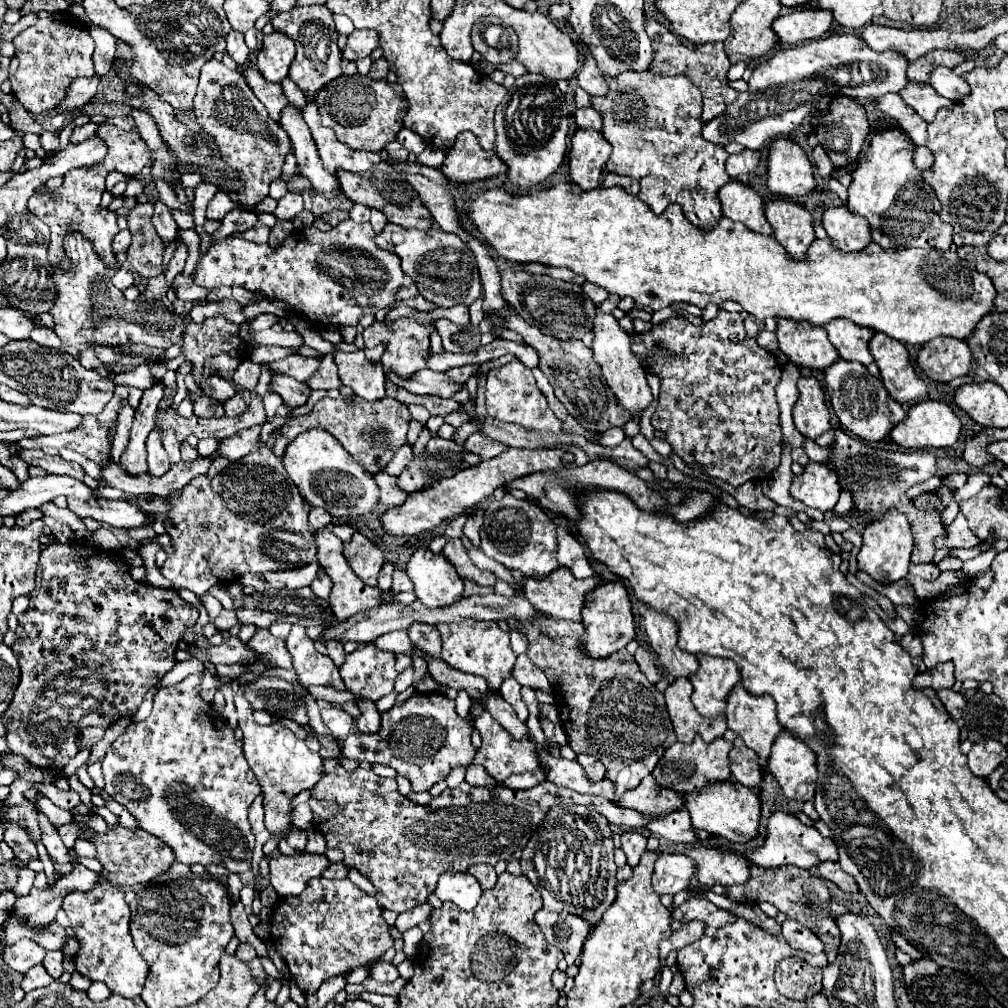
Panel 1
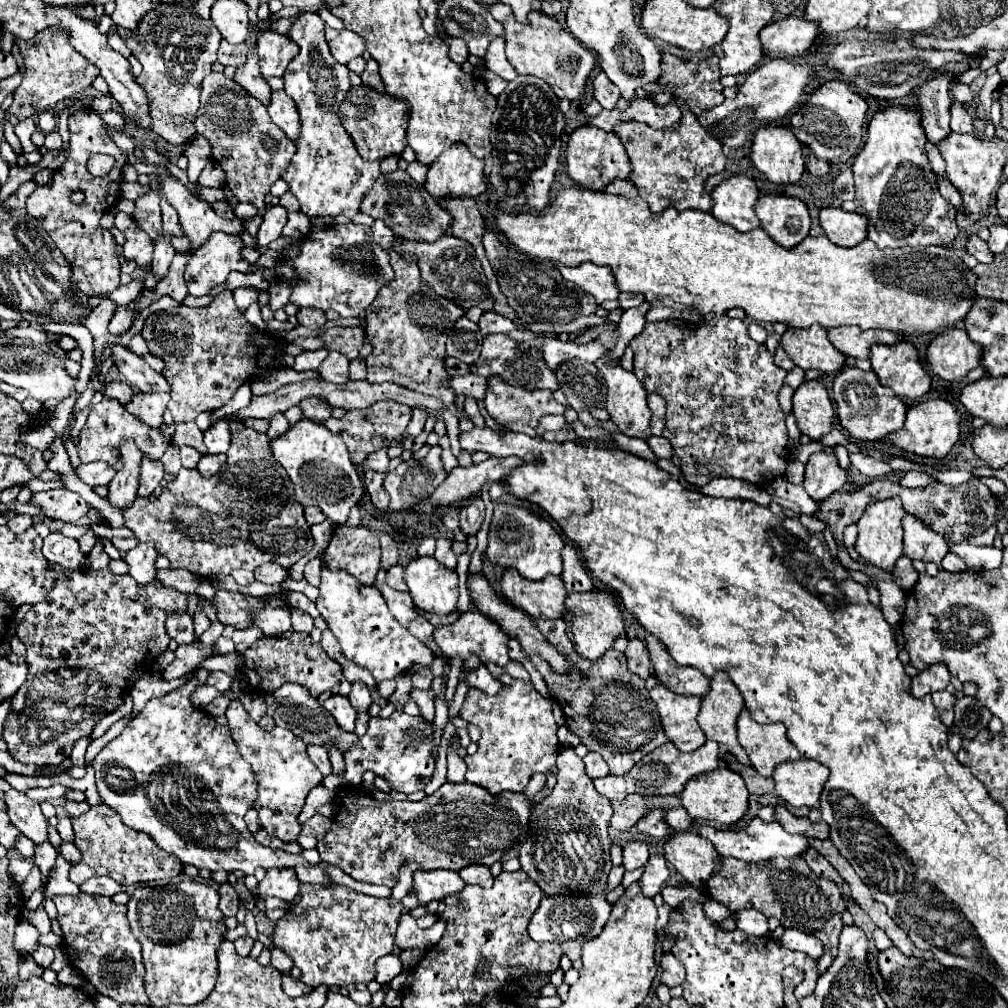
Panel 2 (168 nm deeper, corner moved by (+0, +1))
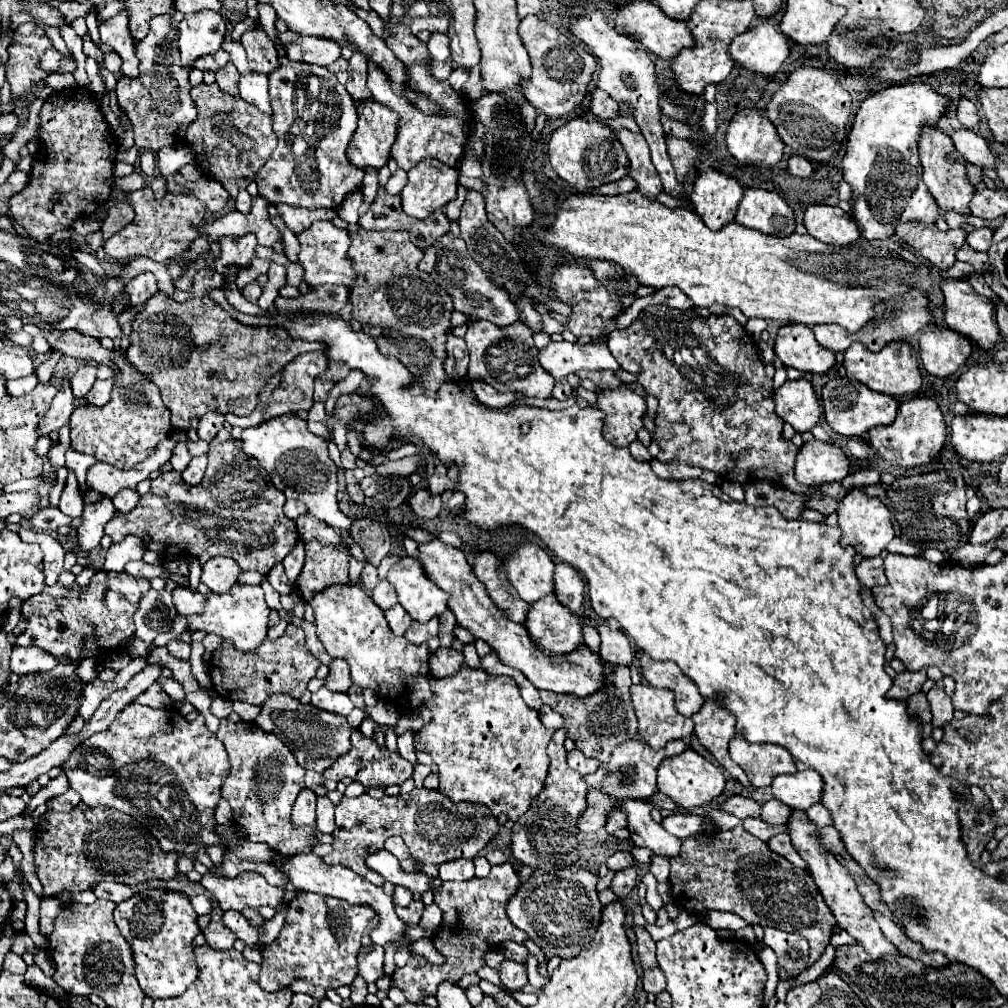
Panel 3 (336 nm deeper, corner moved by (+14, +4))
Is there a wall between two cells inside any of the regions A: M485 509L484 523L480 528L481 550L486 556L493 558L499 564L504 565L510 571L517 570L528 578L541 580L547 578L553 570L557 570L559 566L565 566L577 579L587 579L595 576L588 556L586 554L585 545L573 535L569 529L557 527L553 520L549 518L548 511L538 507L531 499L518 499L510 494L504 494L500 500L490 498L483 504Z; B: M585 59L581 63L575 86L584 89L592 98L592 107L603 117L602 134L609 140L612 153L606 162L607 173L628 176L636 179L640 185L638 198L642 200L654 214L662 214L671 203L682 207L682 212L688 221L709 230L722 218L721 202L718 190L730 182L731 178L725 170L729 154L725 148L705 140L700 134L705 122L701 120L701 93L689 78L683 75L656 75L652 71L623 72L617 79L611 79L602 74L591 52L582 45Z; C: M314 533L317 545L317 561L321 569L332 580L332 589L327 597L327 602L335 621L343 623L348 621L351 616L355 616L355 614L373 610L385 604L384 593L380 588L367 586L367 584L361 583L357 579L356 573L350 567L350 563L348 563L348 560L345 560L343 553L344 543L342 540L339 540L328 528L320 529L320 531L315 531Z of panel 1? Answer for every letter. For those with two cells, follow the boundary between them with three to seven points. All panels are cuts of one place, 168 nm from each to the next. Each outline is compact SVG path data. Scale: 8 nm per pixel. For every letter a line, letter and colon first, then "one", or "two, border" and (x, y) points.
A: two, border (557, 527), (556, 559), (559, 565)
B: two, border (605, 75), (604, 79), (608, 87), (607, 92), (603, 96), (593, 97)
C: one

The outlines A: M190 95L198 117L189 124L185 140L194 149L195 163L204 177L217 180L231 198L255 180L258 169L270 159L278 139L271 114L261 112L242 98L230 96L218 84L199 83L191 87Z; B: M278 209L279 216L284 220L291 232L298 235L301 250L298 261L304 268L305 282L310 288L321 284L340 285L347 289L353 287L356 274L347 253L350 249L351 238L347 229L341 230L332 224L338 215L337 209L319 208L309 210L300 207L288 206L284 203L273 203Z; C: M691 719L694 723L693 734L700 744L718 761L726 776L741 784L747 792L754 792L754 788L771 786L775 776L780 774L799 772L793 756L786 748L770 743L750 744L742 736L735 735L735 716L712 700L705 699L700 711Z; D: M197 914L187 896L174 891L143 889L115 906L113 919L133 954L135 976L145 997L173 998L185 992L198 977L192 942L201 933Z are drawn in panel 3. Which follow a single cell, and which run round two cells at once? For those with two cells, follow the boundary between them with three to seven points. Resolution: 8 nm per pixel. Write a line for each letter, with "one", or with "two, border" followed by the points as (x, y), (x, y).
A: one
B: two, border (330, 221), (316, 220), (297, 234)
C: two, border (735, 735), (728, 745), (729, 757), (755, 787)
D: one

